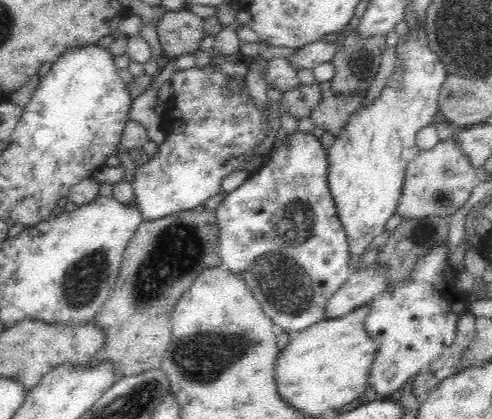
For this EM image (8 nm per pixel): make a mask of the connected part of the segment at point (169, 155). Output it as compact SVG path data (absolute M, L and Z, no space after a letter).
M215 64L204 67L192 67L186 70L176 70L171 74L169 83L173 94L160 117L159 128L164 132L164 140L158 144L158 151L149 157L148 161L135 168L132 186L135 194L135 204L142 220L151 221L183 210L192 210L203 205L205 200L222 191L222 180L231 172L244 170L244 164L250 162L252 156L257 156L254 148L268 136L267 110L262 113L252 99L247 87L235 95L226 95L226 84L230 80Z

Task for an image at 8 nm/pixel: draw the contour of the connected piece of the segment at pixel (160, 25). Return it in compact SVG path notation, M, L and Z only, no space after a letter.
M188 8L166 11L155 25L162 51L169 59L194 53L206 35L204 19Z

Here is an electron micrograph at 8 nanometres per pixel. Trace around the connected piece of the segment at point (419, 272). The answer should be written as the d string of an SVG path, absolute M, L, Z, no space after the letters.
M440 242L436 248L430 248L424 256L420 257L414 266L414 270L386 290L384 294L376 295L368 302L368 316L364 318L364 329L379 343L379 350L376 359L372 364L370 378L368 378L369 388L380 396L388 397L394 392L399 391L408 378L419 374L422 366L431 364L434 360L447 354L447 349L453 344L456 338L457 320L468 311L470 294L460 291L455 282L459 272L449 264L448 248L449 242Z

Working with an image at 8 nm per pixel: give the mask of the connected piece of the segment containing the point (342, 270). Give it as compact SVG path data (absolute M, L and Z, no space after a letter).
M298 130L294 135L288 136L285 145L282 145L268 161L254 171L250 178L248 177L241 186L229 192L215 210L216 222L220 227L218 246L222 266L245 280L248 288L261 304L264 314L271 318L274 328L293 334L308 329L324 319L324 310L326 310L328 300L348 280L349 275L354 274L355 271L349 253L347 236L340 219L337 217L335 202L327 185L327 168L327 151L322 148L320 138L316 138L312 133L304 134Z

